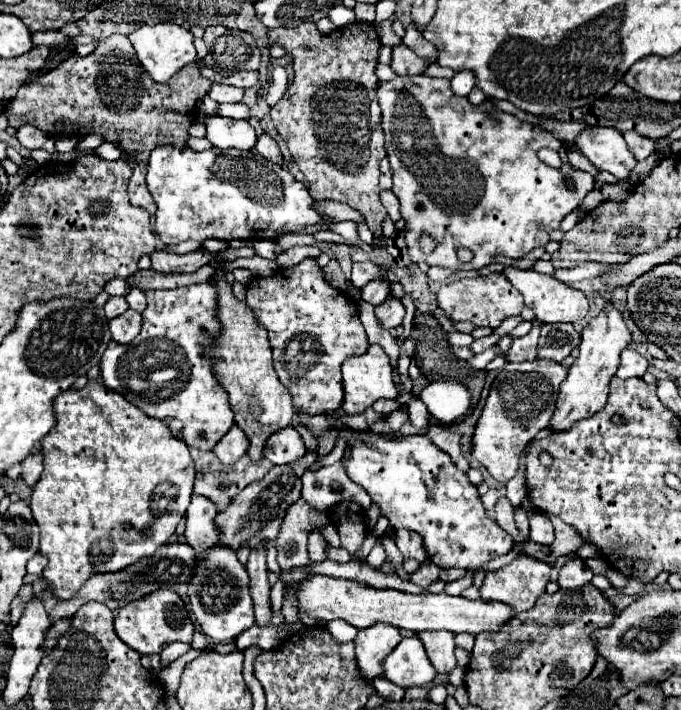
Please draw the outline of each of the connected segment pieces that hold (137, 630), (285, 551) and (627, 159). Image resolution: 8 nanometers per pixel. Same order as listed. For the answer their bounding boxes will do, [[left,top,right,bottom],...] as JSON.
[[114,589,194,655],[276,499,328,571],[576,127,638,179]]

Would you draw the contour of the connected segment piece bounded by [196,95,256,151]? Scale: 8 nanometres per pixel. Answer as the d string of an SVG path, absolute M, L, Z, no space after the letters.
M208 95L202 97L198 103L198 111L208 113L208 123L206 123L206 139L216 147L216 149L242 149L242 151L252 151L256 143L256 131L254 127L244 121L244 119L224 119L218 117L218 103L212 101Z

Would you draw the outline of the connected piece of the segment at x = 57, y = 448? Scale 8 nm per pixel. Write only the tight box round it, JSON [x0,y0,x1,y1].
[30,379,196,599]

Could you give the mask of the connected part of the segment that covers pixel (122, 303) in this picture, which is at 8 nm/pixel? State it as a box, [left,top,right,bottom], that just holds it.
[104,297,128,319]

